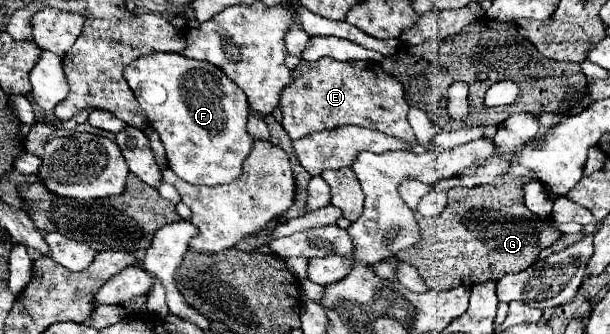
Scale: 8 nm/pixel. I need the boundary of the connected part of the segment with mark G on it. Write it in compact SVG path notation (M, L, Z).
M519 179L505 181L499 187L475 187L475 189L451 189L447 207L429 219L419 219L419 233L421 241L409 249L397 253L397 257L405 263L417 267L419 275L427 283L429 289L453 289L459 285L479 285L487 279L501 279L507 273L519 273L533 265L539 253L549 247L561 233L549 223L543 223L533 215L523 203L523 187Z

